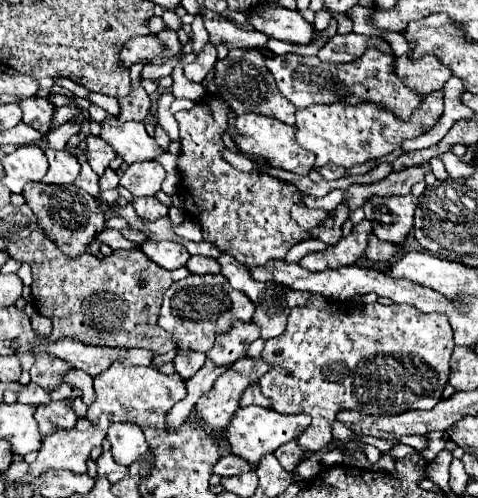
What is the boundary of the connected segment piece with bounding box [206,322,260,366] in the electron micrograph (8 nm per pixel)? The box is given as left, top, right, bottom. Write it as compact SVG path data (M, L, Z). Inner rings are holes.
M234 322L234 326L232 326L230 332L226 332L226 334L222 334L222 336L216 338L216 346L214 346L206 356L208 356L208 360L212 360L216 366L232 366L238 358L244 358L244 356L246 356L250 344L252 344L256 338L260 338L260 328L258 328L254 322Z

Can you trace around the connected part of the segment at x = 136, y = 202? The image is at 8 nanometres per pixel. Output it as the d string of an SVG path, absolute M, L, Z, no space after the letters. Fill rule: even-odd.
M134 196L130 204L134 206L136 214L138 214L142 220L150 220L150 222L154 222L154 220L166 216L166 212L168 212L168 208L166 208L164 204L160 204L154 196L142 196L142 198Z

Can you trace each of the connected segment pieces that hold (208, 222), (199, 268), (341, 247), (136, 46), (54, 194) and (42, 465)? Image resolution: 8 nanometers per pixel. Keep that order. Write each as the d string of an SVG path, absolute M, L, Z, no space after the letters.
M204 96L200 102L196 102L190 110L182 110L176 116L180 124L180 158L178 158L178 174L180 174L180 184L178 184L178 196L182 198L184 204L184 214L192 216L194 220L200 222L202 226L202 240L212 242L220 252L234 256L240 264L244 266L256 266L256 264L266 264L270 260L284 260L286 252L302 242L312 238L308 230L298 226L290 210L292 206L304 206L298 190L292 184L284 184L264 172L252 170L252 172L240 172L236 170L230 162L224 160L222 150L224 146L224 132L228 132L228 118L234 110L218 96Z
M190 256L190 260L186 262L186 268L190 274L216 274L220 272L220 266L214 258L206 258L206 256Z
M350 234L350 236L344 236L336 246L332 246L328 250L304 256L300 260L300 264L304 264L312 272L336 270L336 268L346 266L346 264L356 264L356 260L360 256L364 256L366 246L368 246L368 236Z
M144 34L144 36L136 36L132 38L128 44L122 46L120 50L120 66L122 66L122 58L128 60L128 62L142 62L146 58L152 58L152 56L158 56L162 58L164 56L164 50L166 46L160 42L160 38L156 34Z
M32 182L24 186L24 198L26 204L32 208L32 212L38 218L38 224L46 230L48 238L58 244L58 248L68 256L80 256L86 252L86 246L92 236L96 236L104 228L104 216L100 214L100 208L96 212L96 200L82 188L68 184L68 186L56 186L56 184L44 184L44 182Z
M102 414L96 424L92 424L88 418L80 418L74 428L46 436L44 442L42 442L42 450L38 452L36 460L30 464L30 470L22 478L22 482L32 482L44 470L60 470L60 468L64 468L64 470L70 470L74 474L84 474L86 472L86 460L90 458L92 448L102 446L104 438L106 438L106 430L108 430L110 424L112 424L112 414Z

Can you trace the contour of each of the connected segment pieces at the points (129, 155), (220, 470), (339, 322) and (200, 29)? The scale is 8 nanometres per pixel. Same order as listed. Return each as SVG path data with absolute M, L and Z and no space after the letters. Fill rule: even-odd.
M110 116L100 122L100 128L100 138L108 142L126 164L154 160L162 152L162 148L146 134L142 122L120 122Z
M228 454L224 458L220 458L212 466L212 476L220 476L220 478L224 478L224 476L235 476L236 474L255 470L257 466L258 462L256 464L250 464L249 462L244 462L244 460L240 460L238 456Z
M312 296L308 300L308 306L304 308L294 308L288 316L288 326L286 326L286 332L278 338L272 338L272 340L266 340L266 346L264 346L264 352L262 352L262 360L266 360L272 368L282 368L290 374L284 374L284 376L278 376L278 374L264 374L262 380L260 380L260 388L262 388L262 394L266 398L270 398L270 408L280 412L280 414L308 414L312 418L312 424L302 430L298 436L296 436L296 444L304 450L312 450L312 452L318 452L322 450L330 438L332 438L332 424L336 422L336 414L340 410L360 410L364 414L372 414L372 416L392 416L392 414L402 414L406 410L430 410L434 404L440 402L442 398L442 390L444 386L448 384L448 374L450 374L450 354L454 350L454 330L448 322L448 318L444 314L438 314L438 312L432 312L432 314L424 314L420 310L416 310L414 306L408 306L408 304L390 304L390 306L384 306L384 304L372 304L372 312L366 308L366 304L358 304L358 302L328 302L324 296Z
M196 16L196 20L192 22L192 50L194 50L194 54L200 54L202 48L204 48L204 44L208 44L208 42L210 42L208 30L204 28L202 18Z

